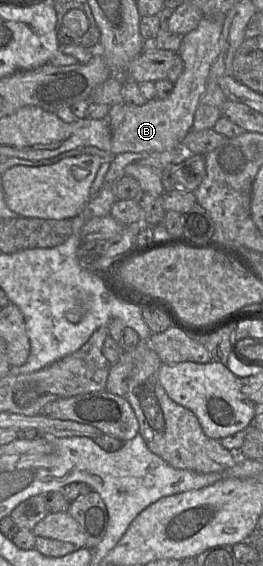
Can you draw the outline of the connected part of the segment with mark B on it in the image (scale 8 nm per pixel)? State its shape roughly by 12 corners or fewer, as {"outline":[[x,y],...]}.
{"outline":[[224,19],[182,36],[184,70],[166,99],[110,107],[113,156],[181,147]]}

